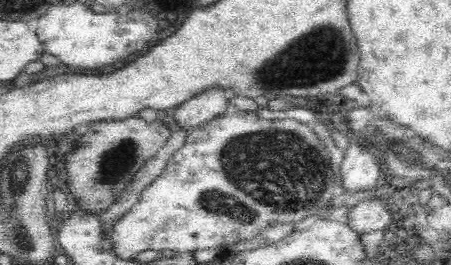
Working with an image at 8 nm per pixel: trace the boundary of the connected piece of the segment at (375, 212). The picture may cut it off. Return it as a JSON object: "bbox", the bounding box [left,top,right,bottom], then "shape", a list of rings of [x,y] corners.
{"bbox":[349,194,394,234],"shape":[[[375,194],[371,199],[361,201],[349,212],[350,226],[359,234],[386,230],[392,222],[394,213],[386,200]]]}

